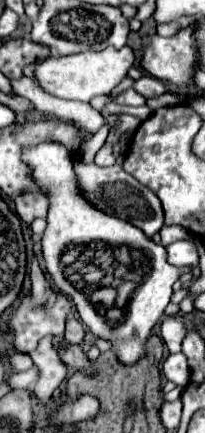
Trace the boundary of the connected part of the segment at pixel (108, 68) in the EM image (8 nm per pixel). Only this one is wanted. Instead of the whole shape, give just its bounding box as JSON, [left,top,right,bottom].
[35,46,135,102]

